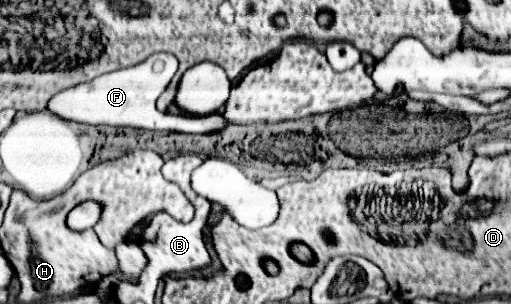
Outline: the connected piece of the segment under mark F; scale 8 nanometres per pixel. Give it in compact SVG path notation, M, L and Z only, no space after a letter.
M152 54L142 64L122 68L116 72L108 72L90 82L84 82L84 84L58 92L48 102L48 110L64 120L92 124L92 126L104 124L104 126L128 126L128 128L158 130L156 98L166 89L175 75L178 65L179 62L173 54Z

